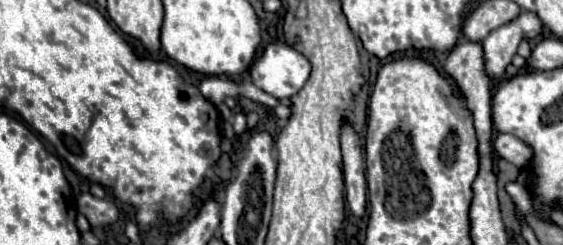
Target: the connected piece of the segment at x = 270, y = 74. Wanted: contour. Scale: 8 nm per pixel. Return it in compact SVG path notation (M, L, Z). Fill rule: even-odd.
M267 44L261 58L257 58L249 68L253 84L275 98L297 94L309 74L309 60L287 44Z

